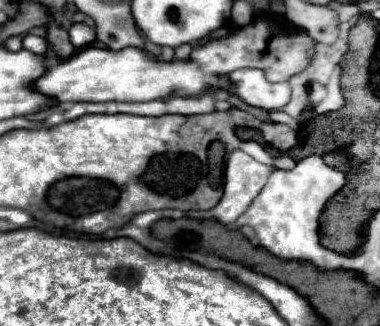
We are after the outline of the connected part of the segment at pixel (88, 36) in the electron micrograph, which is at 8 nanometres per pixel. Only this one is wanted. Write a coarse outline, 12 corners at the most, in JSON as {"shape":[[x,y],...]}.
{"shape":[[74,23],[68,31],[76,49],[96,41],[94,27]]}

